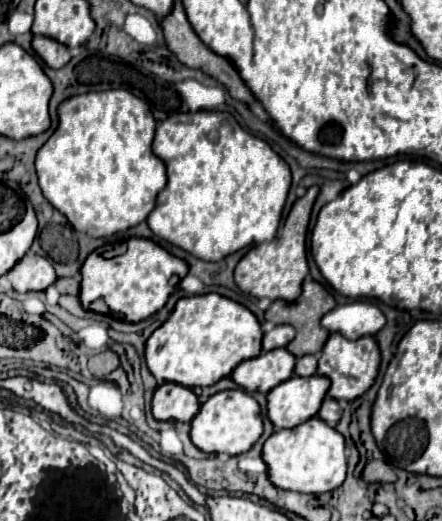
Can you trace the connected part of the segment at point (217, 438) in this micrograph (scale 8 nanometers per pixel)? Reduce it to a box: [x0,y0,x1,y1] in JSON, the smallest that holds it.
[192,390,262,456]

